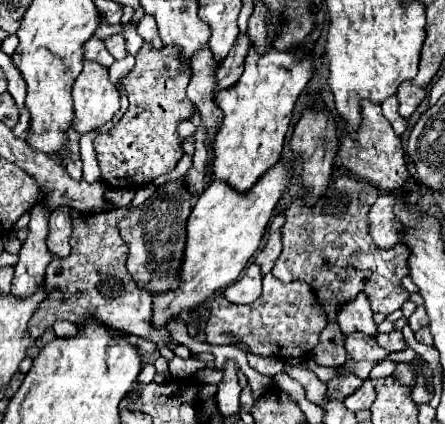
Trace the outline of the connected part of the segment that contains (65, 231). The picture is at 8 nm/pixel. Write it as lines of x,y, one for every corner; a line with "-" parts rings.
61,206
51,212
49,218
49,236
47,236
47,246
51,254
57,258
69,256
69,236
71,236
71,208

